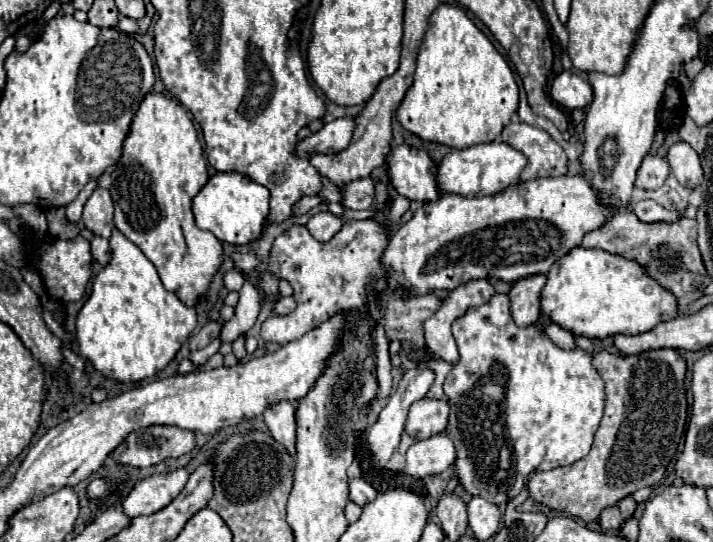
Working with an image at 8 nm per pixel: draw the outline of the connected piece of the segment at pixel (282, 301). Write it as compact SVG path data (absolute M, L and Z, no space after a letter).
M278 298L276 302L274 302L274 314L288 314L288 312L292 312L292 308L296 308L296 302L292 300L292 298Z

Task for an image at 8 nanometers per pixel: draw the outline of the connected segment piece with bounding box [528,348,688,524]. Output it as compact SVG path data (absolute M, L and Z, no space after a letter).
M606 350L596 352L592 360L594 368L604 380L606 392L606 406L600 428L594 436L594 444L588 456L570 464L552 468L546 472L536 472L536 476L528 482L530 494L536 502L548 506L554 512L564 512L568 516L580 518L586 524L598 522L600 512L608 506L616 506L622 498L632 496L636 490L644 486L654 486L662 480L668 464L672 462L678 442L684 434L686 424L686 390L684 390L684 376L686 376L686 362L680 358L676 350L650 350L634 356L610 354Z

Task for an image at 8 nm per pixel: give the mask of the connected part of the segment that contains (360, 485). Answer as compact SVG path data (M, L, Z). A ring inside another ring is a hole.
M352 478L350 480L350 500L358 506L366 506L376 498L376 488L366 478Z

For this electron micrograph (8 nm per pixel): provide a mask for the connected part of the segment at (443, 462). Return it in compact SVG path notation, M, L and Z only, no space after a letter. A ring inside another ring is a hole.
M436 434L414 442L406 452L404 474L424 478L448 470L456 460L456 450L446 434Z

